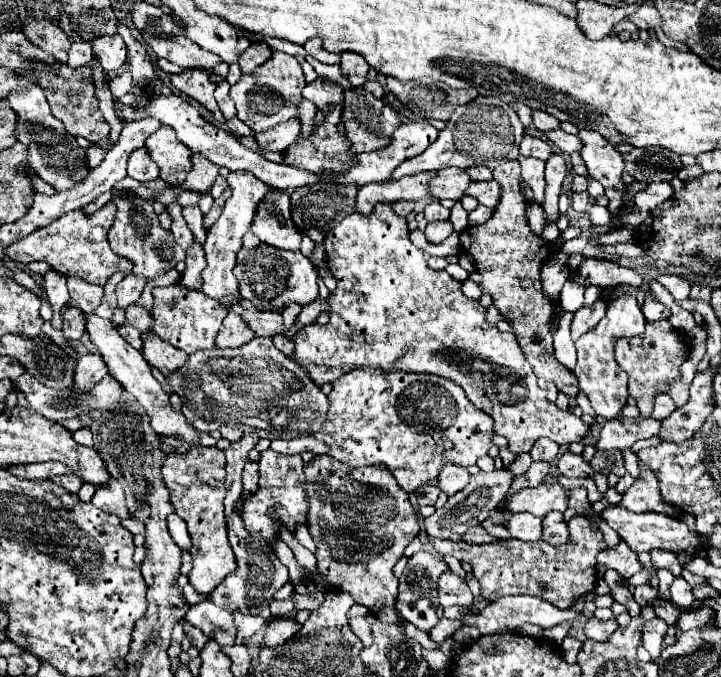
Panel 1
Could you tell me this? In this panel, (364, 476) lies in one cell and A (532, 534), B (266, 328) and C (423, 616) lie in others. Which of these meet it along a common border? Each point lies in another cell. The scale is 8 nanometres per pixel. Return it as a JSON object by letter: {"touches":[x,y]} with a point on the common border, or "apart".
{"A":"apart","B":"apart","C":{"touches":[397,591]}}

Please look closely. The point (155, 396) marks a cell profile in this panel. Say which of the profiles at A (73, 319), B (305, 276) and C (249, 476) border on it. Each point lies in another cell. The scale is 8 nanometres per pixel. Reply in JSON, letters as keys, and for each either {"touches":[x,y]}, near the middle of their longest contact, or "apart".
{"A":{"touches":[84,324]},"B":"apart","C":"apart"}

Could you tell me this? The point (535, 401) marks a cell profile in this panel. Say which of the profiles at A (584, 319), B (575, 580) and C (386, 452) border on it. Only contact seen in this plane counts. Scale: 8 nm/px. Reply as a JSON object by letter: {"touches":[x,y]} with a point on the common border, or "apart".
{"A":"apart","B":"apart","C":{"touches":[428,373]}}

